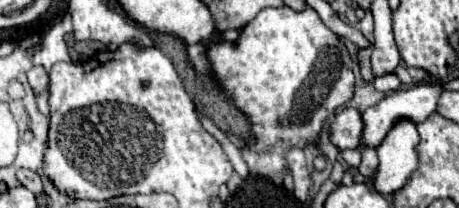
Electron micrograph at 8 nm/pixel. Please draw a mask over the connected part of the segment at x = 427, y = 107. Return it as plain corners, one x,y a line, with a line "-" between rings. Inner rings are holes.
414,85
390,93
362,113
364,135
360,137
360,143
364,143
364,147
378,147
398,117
410,117
414,123
422,123
436,111
438,95
438,85

